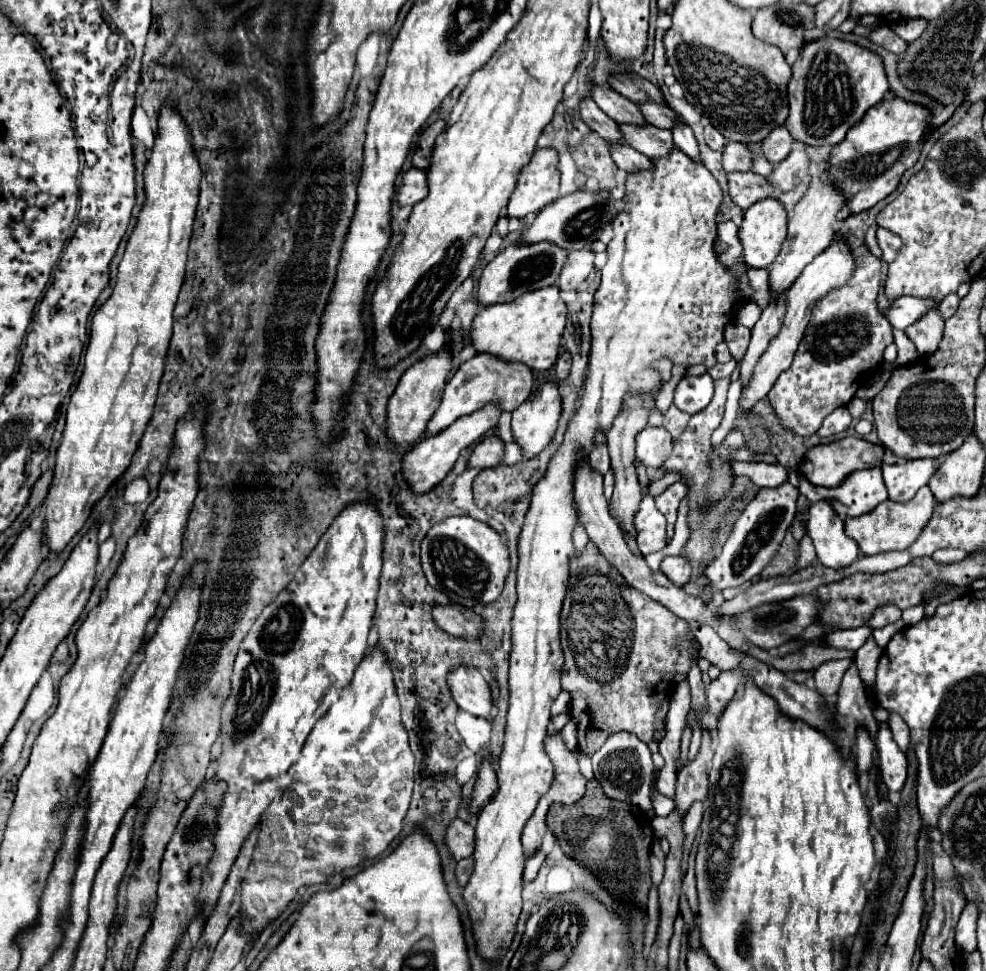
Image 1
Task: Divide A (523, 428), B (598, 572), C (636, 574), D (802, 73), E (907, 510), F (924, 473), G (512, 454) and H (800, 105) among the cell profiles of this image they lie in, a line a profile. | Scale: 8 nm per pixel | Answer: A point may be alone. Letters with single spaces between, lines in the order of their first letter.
A
B
C
D H
E
F
G

